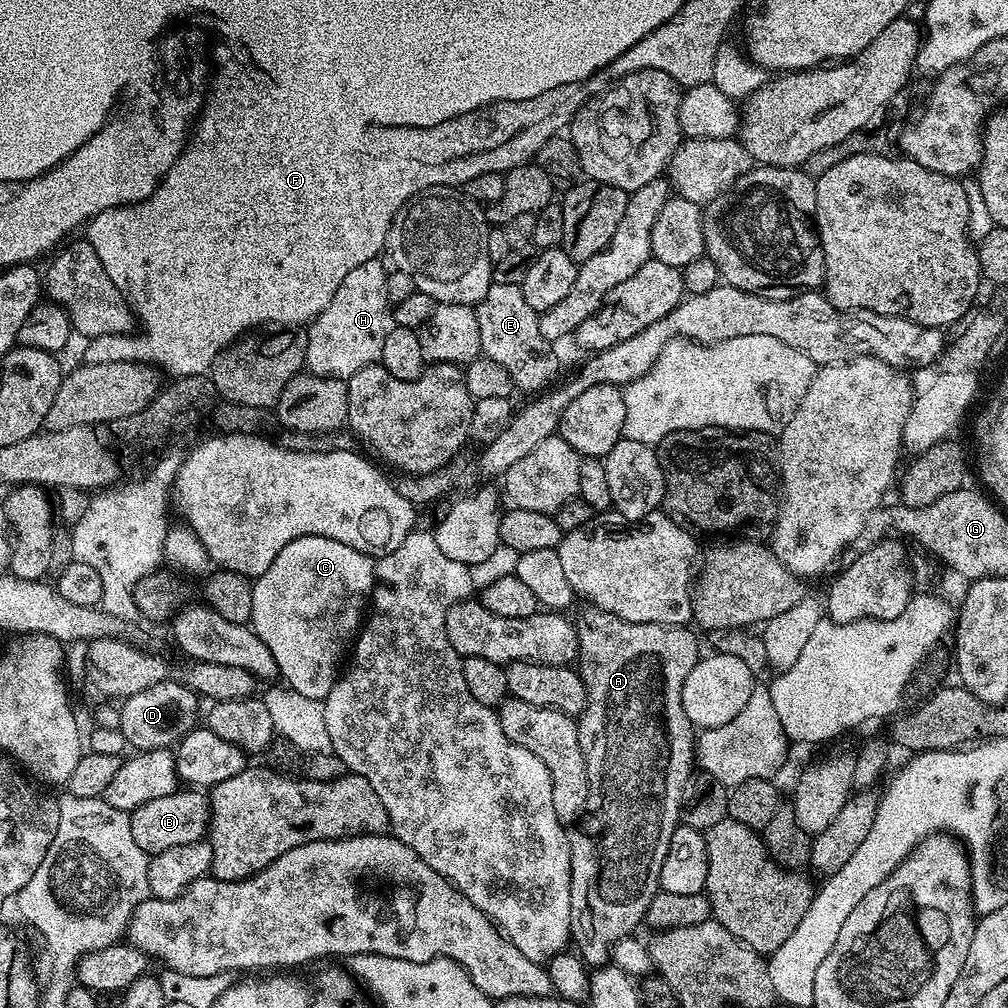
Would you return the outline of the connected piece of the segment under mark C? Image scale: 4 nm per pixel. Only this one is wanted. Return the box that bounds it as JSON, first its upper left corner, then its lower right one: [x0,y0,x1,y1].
[250,536,376,701]

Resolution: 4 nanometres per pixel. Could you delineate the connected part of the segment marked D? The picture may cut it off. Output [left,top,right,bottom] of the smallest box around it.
[119,678,202,752]

